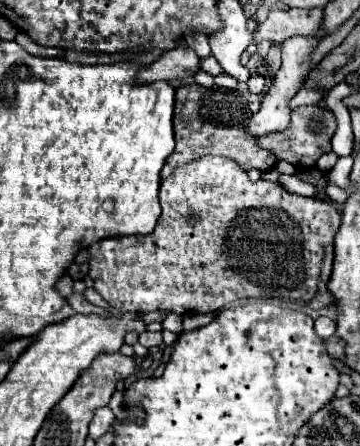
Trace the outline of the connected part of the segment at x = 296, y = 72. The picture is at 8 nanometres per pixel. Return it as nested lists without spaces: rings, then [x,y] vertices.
[[[292,37],[288,41],[282,43],[282,67],[276,73],[274,79],[274,87],[266,93],[262,107],[258,113],[254,113],[248,123],[246,123],[246,133],[250,133],[252,137],[262,137],[266,133],[274,133],[274,131],[284,131],[286,125],[290,123],[290,109],[288,109],[288,101],[296,95],[296,91],[304,85],[306,75],[310,73],[312,65],[308,63],[310,53],[316,49],[320,37]]]

